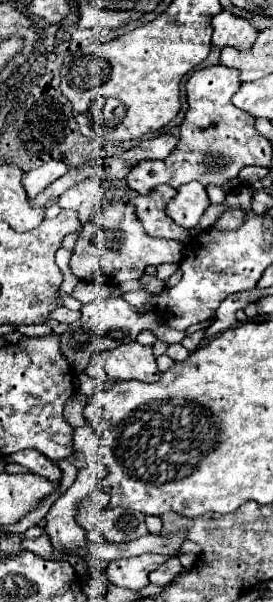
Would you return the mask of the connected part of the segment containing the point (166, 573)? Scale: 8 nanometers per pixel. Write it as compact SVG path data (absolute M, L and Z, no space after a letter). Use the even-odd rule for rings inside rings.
M171 557L167 563L163 563L159 569L155 569L155 571L151 571L149 573L149 579L153 581L153 585L167 585L167 583L171 583L177 575L179 575L179 571L181 571L183 567L181 567L181 563L179 563L179 557Z

